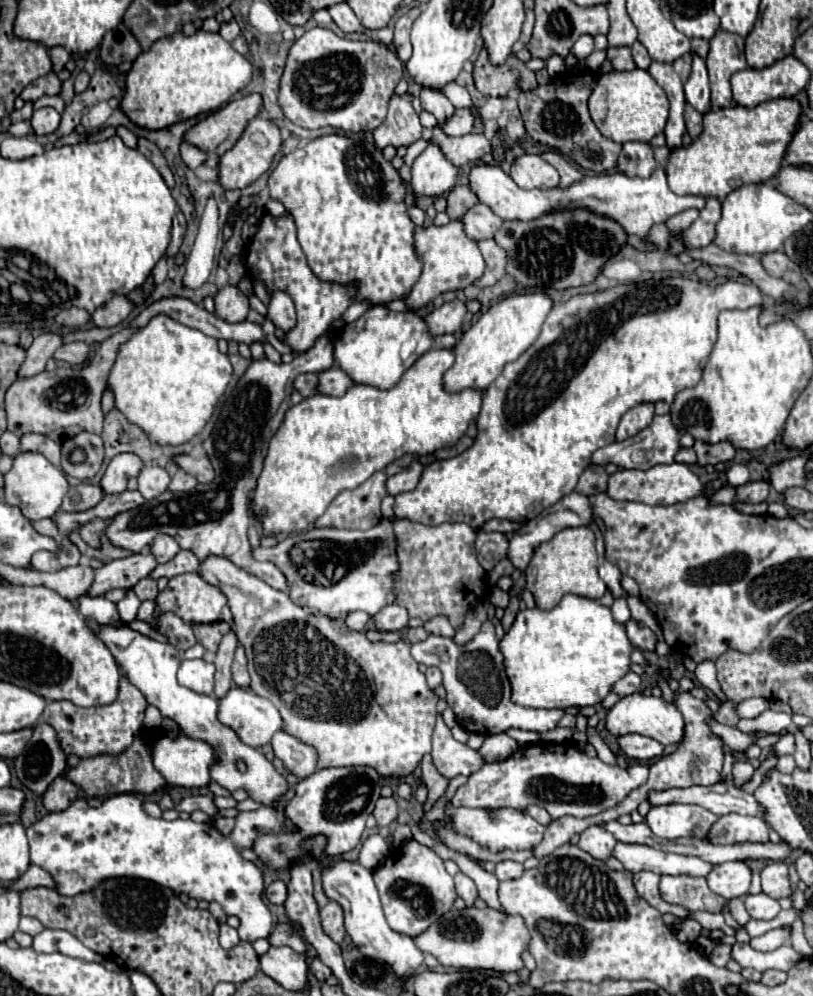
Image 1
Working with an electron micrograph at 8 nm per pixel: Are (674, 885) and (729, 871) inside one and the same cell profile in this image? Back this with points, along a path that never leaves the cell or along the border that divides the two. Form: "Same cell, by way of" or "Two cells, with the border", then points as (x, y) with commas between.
Two cells, with the border (706, 877), (708, 888), (710, 888), (712, 892), (715, 892), (716, 894), (723, 896), (727, 901)

